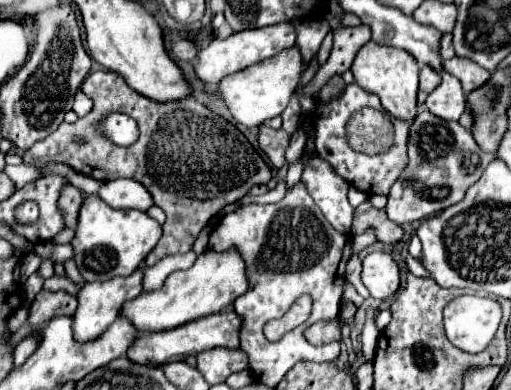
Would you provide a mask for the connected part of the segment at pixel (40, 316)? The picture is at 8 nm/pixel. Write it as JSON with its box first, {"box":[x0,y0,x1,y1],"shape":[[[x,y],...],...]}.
{"box":[26,291,76,337],"shape":[[[40,291],[30,307],[30,313],[28,313],[28,319],[26,319],[26,325],[32,325],[36,327],[36,331],[32,331],[30,335],[32,337],[42,337],[42,331],[40,327],[50,321],[54,315],[72,315],[76,311],[76,297],[68,295],[66,291]]]}

